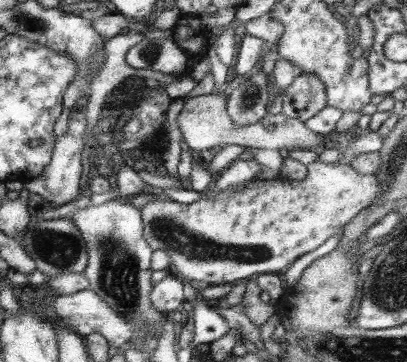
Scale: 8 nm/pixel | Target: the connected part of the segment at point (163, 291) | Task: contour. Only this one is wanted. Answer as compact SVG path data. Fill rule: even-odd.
M175 273L165 276L151 291L151 301L161 313L183 312L183 303L186 302L183 296L184 280Z

